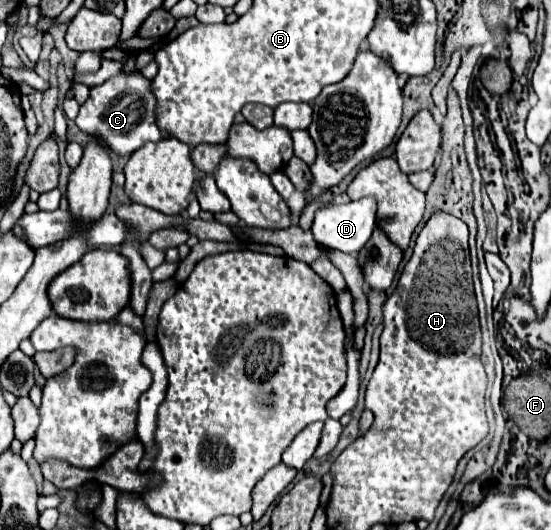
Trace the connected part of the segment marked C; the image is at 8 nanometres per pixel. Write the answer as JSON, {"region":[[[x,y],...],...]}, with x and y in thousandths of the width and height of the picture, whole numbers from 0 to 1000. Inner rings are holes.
{"region":[[[221,138],[163,168],[163,183],[145,202],[138,236],[160,255],[178,251],[207,289],[236,292],[269,266],[290,266],[305,258],[298,247],[287,243],[279,206],[283,206],[283,187],[272,175],[272,153],[258,145],[258,138],[240,138],[240,142]]]}

